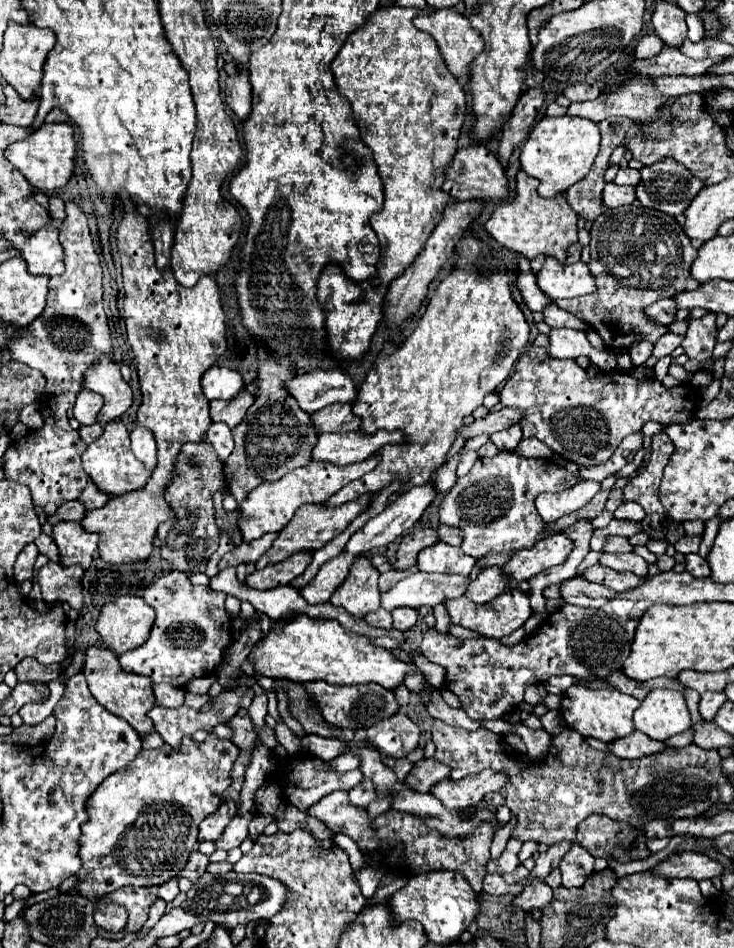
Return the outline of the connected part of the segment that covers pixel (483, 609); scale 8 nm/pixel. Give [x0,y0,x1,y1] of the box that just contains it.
[445,589,531,639]

